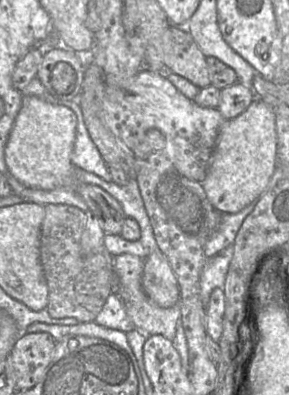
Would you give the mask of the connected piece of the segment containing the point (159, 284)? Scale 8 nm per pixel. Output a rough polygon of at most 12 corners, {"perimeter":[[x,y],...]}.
{"perimeter":[[161,251],[144,259],[141,285],[160,307],[179,300],[177,278]]}

